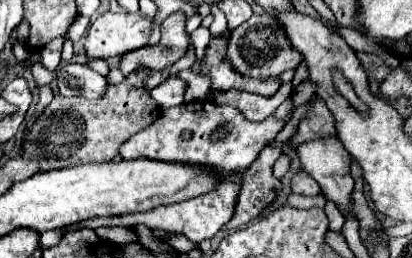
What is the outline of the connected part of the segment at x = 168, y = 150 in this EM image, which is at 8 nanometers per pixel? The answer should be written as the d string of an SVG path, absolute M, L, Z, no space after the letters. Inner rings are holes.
M287 98L267 120L263 122L249 122L241 116L241 112L233 106L197 106L193 104L181 104L175 108L167 108L161 112L161 118L153 122L153 126L147 126L145 130L137 132L133 138L121 144L121 158L133 160L133 158L153 158L153 160L165 160L165 162L193 162L199 166L217 166L221 174L237 174L237 170L247 170L249 164L259 156L259 152L281 132L281 128L291 118L291 98ZM183 130L191 130L191 138L183 138Z

